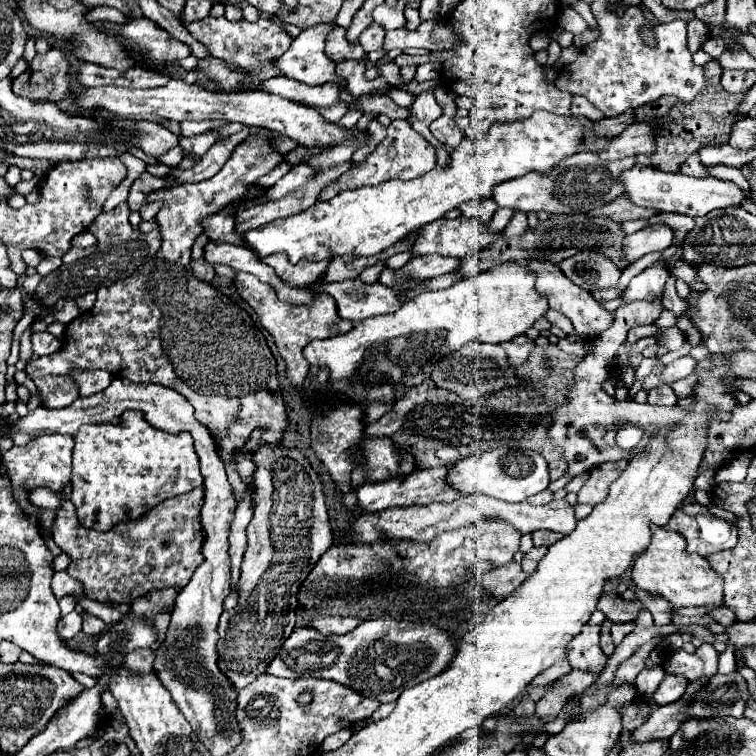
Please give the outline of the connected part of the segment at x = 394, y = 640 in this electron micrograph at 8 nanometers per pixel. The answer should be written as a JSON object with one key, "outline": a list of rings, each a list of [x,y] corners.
{"outline":[[[373,619],[365,621],[345,635],[321,635],[313,629],[297,627],[283,643],[277,657],[267,667],[275,677],[319,677],[337,681],[363,697],[381,703],[397,701],[403,689],[413,687],[429,677],[435,677],[451,663],[455,643],[443,629],[427,623]]]}

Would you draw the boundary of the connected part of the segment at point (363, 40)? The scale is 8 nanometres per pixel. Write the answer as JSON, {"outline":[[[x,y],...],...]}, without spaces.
{"outline":[[[373,23],[369,29],[365,29],[361,33],[359,43],[365,49],[365,53],[371,53],[371,51],[377,51],[383,47],[383,37],[385,37],[385,31],[377,23]]]}

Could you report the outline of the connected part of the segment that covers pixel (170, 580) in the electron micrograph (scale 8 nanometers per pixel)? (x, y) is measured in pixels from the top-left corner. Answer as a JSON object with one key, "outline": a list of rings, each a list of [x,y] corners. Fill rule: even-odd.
{"outline":[[[68,487],[59,492],[65,498],[65,503],[55,511],[55,523],[51,527],[53,541],[69,555],[71,563],[67,567],[67,573],[83,583],[83,593],[99,603],[131,603],[137,597],[145,597],[153,589],[165,589],[175,587],[183,589],[187,581],[191,579],[191,573],[203,563],[203,529],[199,521],[199,511],[203,507],[205,489],[197,487],[189,493],[183,493],[175,499],[167,499],[159,503],[155,509],[149,509],[135,521],[123,521],[115,525],[115,529],[107,533],[97,533],[93,529],[85,529],[75,515],[75,507],[71,505],[71,488]]]}

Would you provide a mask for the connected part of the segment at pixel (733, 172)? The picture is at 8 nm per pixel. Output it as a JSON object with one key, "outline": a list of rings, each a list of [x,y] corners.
{"outline":[[[716,165],[716,166],[707,166],[707,171],[710,174],[710,176],[714,176],[722,180],[733,181],[744,191],[750,190],[749,183],[745,179],[745,177],[743,177],[743,174],[741,173],[740,169],[727,167],[724,165]]]}

